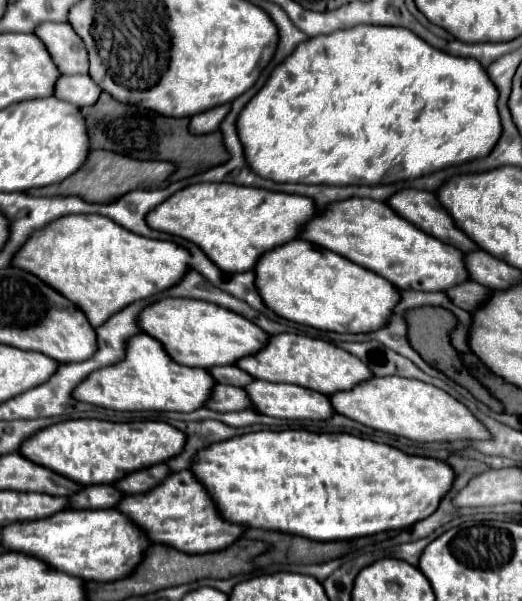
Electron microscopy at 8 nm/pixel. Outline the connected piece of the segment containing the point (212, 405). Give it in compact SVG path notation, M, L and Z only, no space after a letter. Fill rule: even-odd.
M216 383L216 387L212 389L212 399L208 399L208 403L204 403L204 407L212 409L212 411L226 413L226 411L250 409L252 405L250 405L250 399L242 387Z

